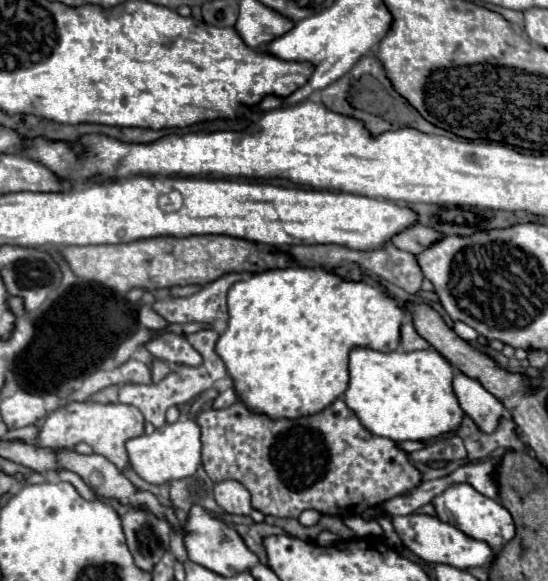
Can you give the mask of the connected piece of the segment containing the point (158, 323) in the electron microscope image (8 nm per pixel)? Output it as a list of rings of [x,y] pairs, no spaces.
[[[142,306],[138,312],[138,323],[141,327],[152,328],[152,330],[162,330],[166,326],[166,322],[146,306]]]

